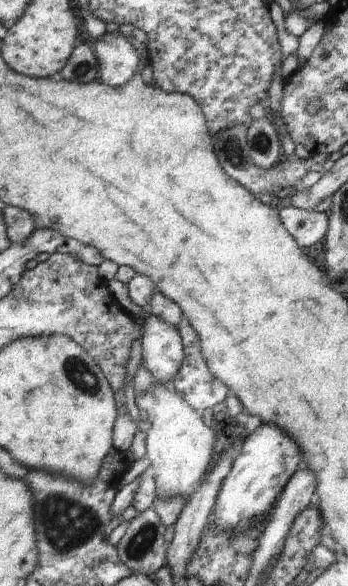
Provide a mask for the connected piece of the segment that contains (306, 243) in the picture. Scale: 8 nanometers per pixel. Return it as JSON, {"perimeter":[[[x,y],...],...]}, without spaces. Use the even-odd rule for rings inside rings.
{"perimeter":[[[285,206],[279,211],[279,217],[284,228],[305,251],[319,244],[326,236],[329,220],[326,213]]]}

